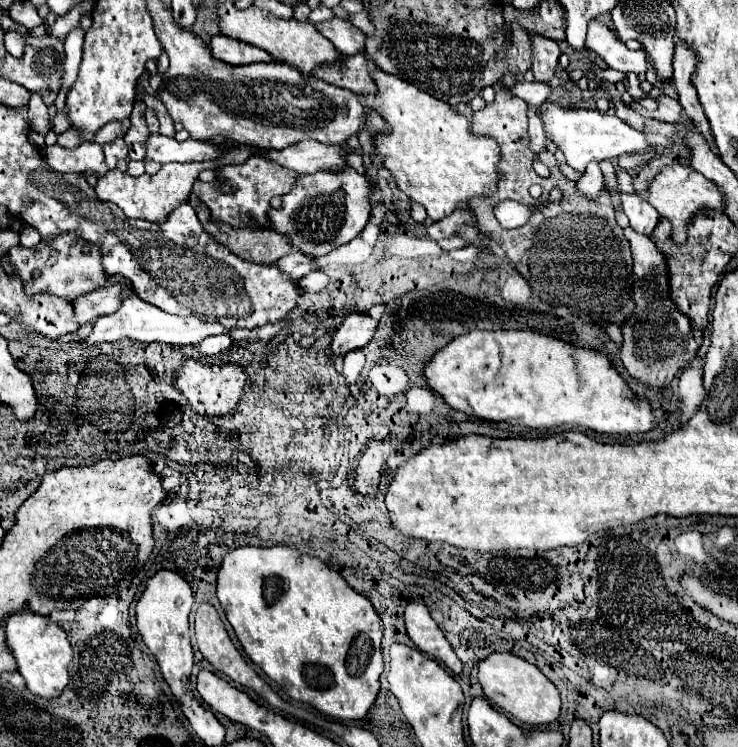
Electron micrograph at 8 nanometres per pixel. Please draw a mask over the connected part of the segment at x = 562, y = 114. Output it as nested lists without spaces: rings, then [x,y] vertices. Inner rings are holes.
[[[544,101],[538,111],[544,123],[546,135],[564,153],[566,163],[578,173],[584,173],[590,161],[612,159],[624,153],[638,153],[646,149],[644,133],[638,133],[636,129],[632,129],[626,121],[622,121],[614,113],[600,113],[592,109],[572,109],[552,101]]]

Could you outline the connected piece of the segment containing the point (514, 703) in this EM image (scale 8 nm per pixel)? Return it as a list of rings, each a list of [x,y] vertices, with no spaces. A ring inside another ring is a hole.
[[[492,653],[484,661],[480,661],[478,679],[486,699],[498,705],[512,719],[518,719],[528,725],[550,725],[560,715],[558,689],[548,681],[548,677],[536,665],[512,653]]]

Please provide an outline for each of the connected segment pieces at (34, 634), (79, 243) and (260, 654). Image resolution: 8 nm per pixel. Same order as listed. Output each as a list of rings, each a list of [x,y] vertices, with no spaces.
[[[16,613],[8,619],[6,639],[16,657],[18,671],[26,679],[26,687],[44,699],[60,697],[68,683],[68,665],[72,661],[72,647],[66,631],[54,623],[50,617],[32,615],[32,613]]]
[[[70,231],[60,233],[52,241],[44,239],[36,247],[16,245],[8,251],[8,259],[16,267],[20,279],[22,279],[22,285],[24,285],[24,293],[28,297],[32,297],[36,293],[48,293],[48,295],[62,297],[70,303],[74,303],[78,295],[92,293],[106,285],[108,275],[104,273],[100,257],[102,257],[102,253],[94,243],[88,243]]]
[[[238,547],[222,559],[218,569],[218,599],[246,655],[276,681],[288,697],[308,703],[336,719],[364,719],[380,689],[384,669],[380,641],[384,625],[372,603],[356,593],[338,571],[316,557],[302,555],[294,547]]]

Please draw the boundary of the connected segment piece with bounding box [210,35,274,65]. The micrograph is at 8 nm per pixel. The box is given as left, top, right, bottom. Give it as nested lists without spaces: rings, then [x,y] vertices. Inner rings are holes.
[[[216,35],[210,43],[212,53],[232,65],[248,65],[248,63],[258,63],[258,61],[274,61],[274,57],[270,57],[264,49],[258,49],[254,45],[242,43],[242,41],[232,41],[230,37],[222,37]]]

